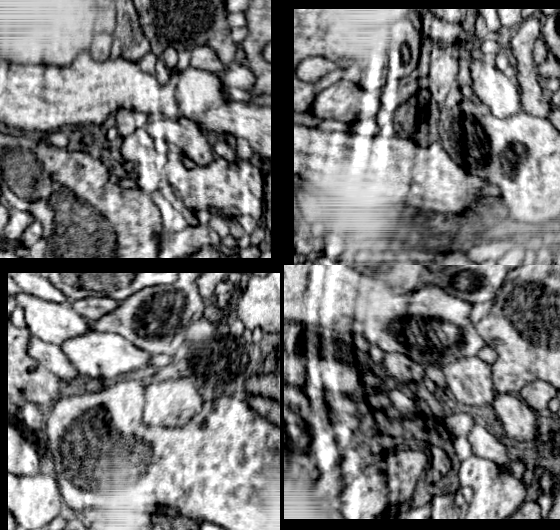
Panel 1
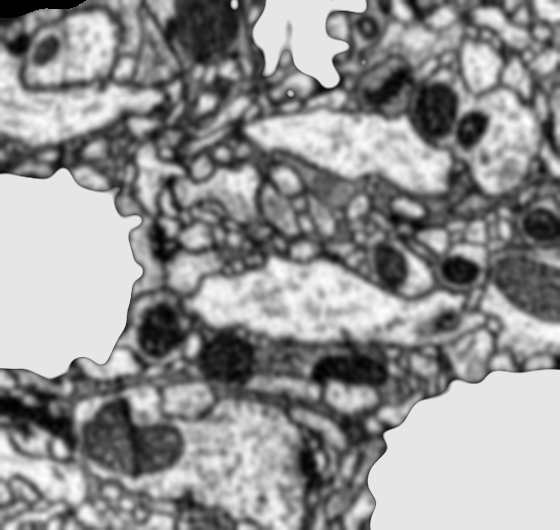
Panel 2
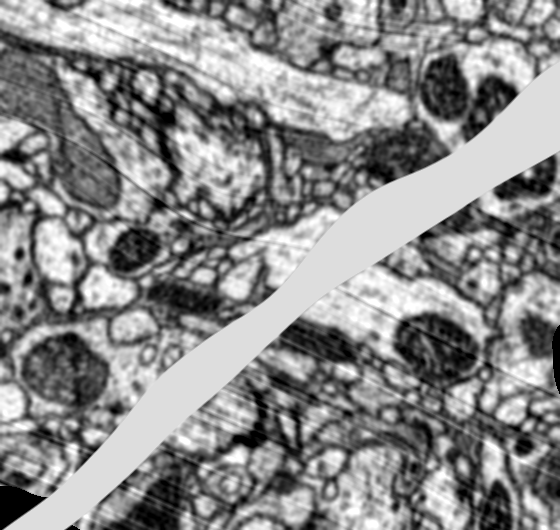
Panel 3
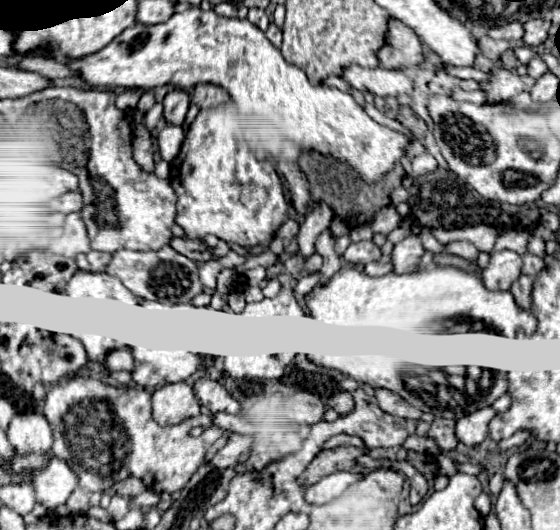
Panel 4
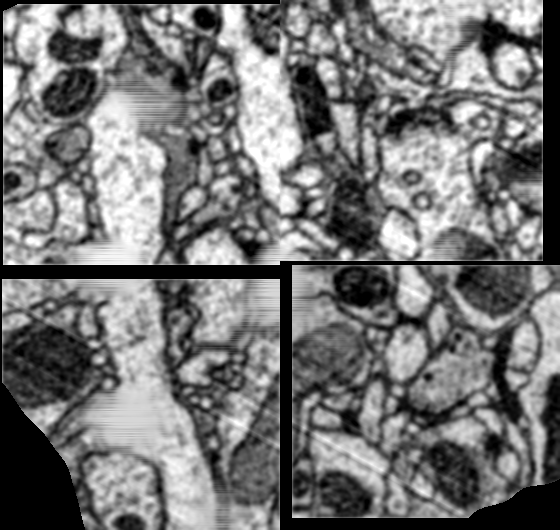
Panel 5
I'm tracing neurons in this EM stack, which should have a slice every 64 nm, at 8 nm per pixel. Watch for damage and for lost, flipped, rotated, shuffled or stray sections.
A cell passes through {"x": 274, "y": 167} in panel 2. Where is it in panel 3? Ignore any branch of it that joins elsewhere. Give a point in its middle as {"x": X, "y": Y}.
{"x": 293, "y": 157}

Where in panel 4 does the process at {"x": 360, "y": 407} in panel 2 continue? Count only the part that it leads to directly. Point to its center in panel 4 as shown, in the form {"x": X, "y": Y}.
{"x": 343, "y": 403}

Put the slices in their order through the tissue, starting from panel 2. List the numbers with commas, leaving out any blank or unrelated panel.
2, 1, 5, 3, 4

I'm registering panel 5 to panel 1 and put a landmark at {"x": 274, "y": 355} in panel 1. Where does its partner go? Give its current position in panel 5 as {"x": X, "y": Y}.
{"x": 327, "y": 160}

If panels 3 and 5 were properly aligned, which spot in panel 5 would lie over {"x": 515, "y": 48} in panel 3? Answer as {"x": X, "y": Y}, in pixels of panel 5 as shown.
{"x": 18, "y": 36}

